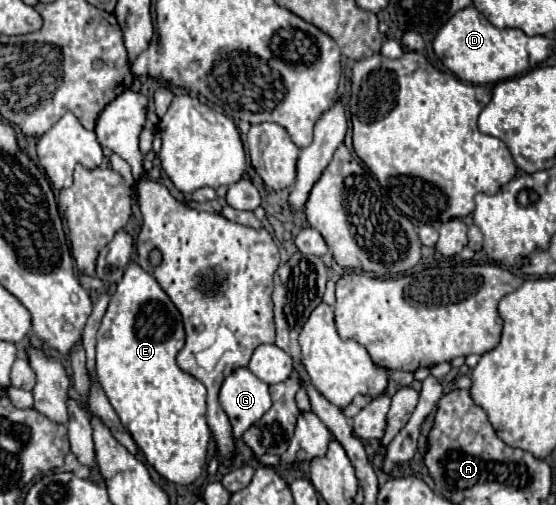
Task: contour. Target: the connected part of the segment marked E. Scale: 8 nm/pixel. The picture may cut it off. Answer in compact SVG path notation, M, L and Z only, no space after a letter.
M130 262L98 328L96 372L110 404L118 412L124 428L136 440L148 464L152 464L158 474L174 484L192 484L202 474L210 442L210 428L206 424L206 388L200 380L180 370L176 364L176 354L182 350L184 338L178 308L160 288L154 276L144 272L136 262Z

